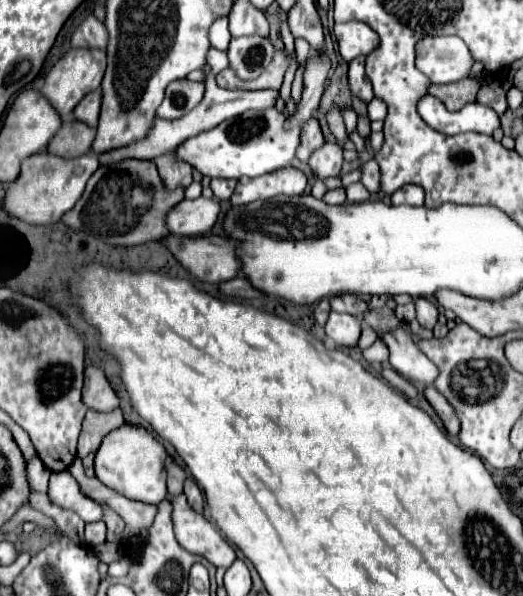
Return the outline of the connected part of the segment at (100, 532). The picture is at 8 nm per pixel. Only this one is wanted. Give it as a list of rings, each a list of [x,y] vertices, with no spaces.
[[[93,521],[85,525],[85,541],[95,547],[105,543],[105,523],[103,521]]]

